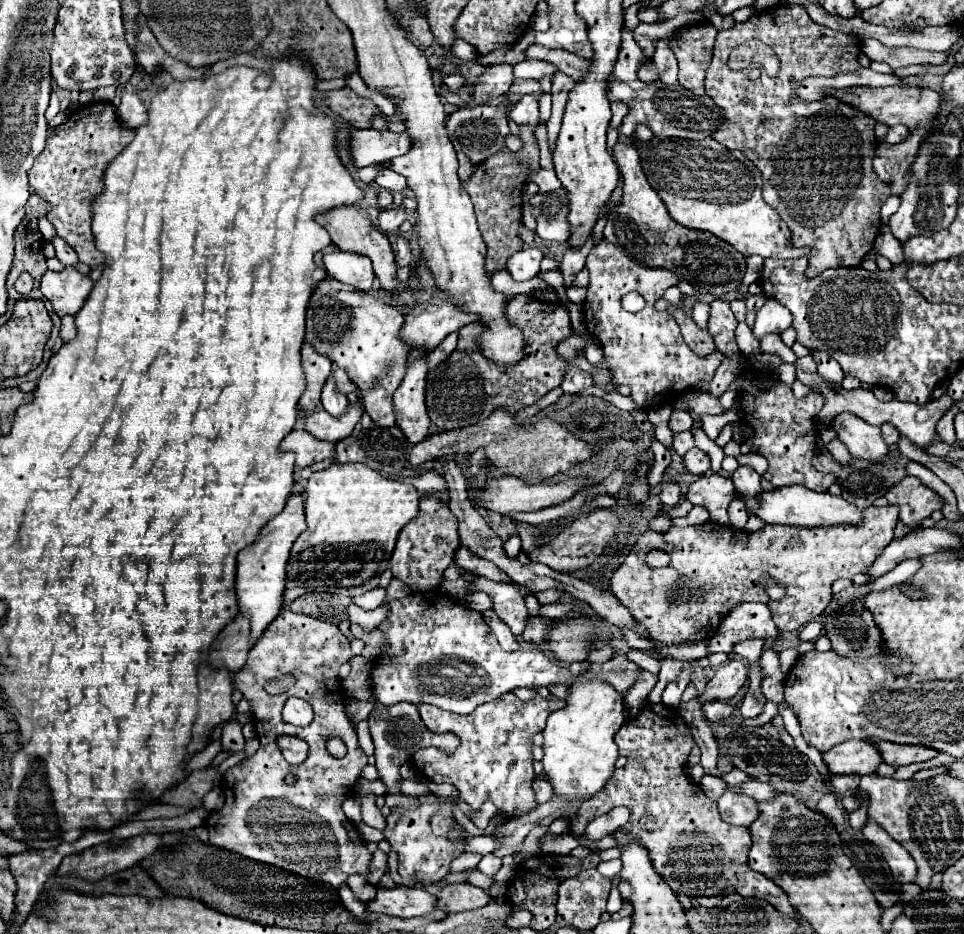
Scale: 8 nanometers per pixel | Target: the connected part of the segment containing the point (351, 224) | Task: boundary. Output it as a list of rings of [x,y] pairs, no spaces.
[[[355,205],[355,207],[335,207],[335,211],[325,211],[325,215],[317,215],[317,223],[321,223],[329,231],[331,241],[339,249],[353,251],[353,253],[369,257],[373,261],[373,271],[375,271],[381,287],[389,295],[399,295],[401,281],[397,279],[397,265],[395,265],[395,257],[393,257],[391,245],[387,241],[387,235],[383,235],[377,229],[377,225],[369,219],[369,215],[359,205]]]

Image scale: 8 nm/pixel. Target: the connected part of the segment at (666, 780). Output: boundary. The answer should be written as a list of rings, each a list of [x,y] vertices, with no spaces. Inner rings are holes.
[[[651,703],[645,705],[637,717],[623,723],[615,735],[615,743],[619,745],[619,755],[627,757],[627,763],[613,771],[601,793],[581,805],[581,811],[569,821],[571,835],[581,835],[595,817],[609,813],[613,807],[629,807],[629,823],[613,833],[617,847],[623,847],[629,841],[645,845],[655,871],[675,893],[713,897],[727,887],[733,887],[735,893],[743,897],[761,897],[773,903],[783,915],[795,915],[787,895],[771,883],[771,879],[749,869],[749,829],[725,823],[717,811],[717,803],[707,799],[703,789],[685,775],[687,757],[695,747],[695,741],[683,717],[675,715],[679,715],[679,709]]]

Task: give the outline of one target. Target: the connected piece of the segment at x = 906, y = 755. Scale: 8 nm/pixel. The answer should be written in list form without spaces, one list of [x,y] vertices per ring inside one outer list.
[[[873,739],[873,743],[877,743],[877,747],[881,747],[883,763],[889,763],[889,765],[893,765],[893,767],[911,765],[911,763],[921,763],[921,761],[929,761],[929,759],[937,757],[937,751],[935,751],[935,749],[929,749],[929,747],[897,745],[897,743],[879,741],[879,739]]]

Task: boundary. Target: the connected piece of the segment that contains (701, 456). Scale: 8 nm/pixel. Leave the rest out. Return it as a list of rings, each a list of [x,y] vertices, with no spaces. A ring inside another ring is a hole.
[[[693,447],[691,451],[687,451],[687,455],[683,455],[683,465],[693,475],[703,475],[711,467],[709,455],[703,453],[703,451],[699,451],[697,447]]]

